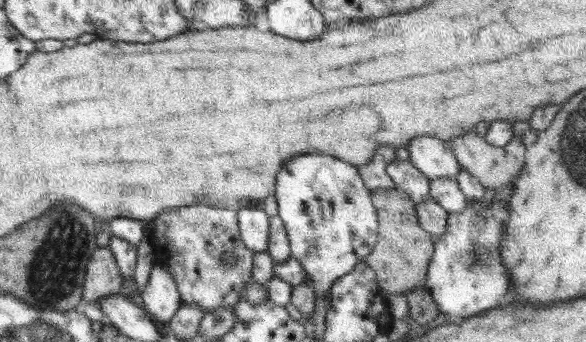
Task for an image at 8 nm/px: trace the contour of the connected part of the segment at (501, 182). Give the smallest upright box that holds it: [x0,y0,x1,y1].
[448,130,526,191]

